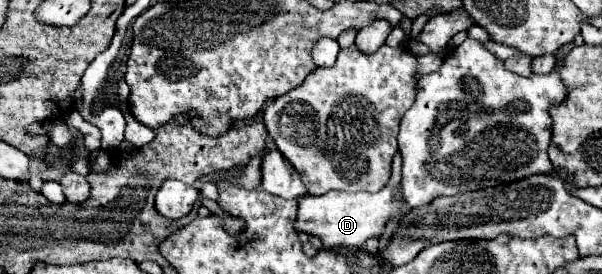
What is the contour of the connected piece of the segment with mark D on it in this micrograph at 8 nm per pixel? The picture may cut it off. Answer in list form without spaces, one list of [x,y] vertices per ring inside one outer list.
[[[394,155],[391,179],[379,193],[345,193],[345,191],[329,191],[319,197],[305,195],[299,199],[299,211],[295,229],[305,231],[309,235],[317,235],[325,247],[361,247],[369,239],[379,239],[385,225],[391,219],[403,219],[411,207],[405,205],[403,199],[397,197],[401,180],[402,157]]]

